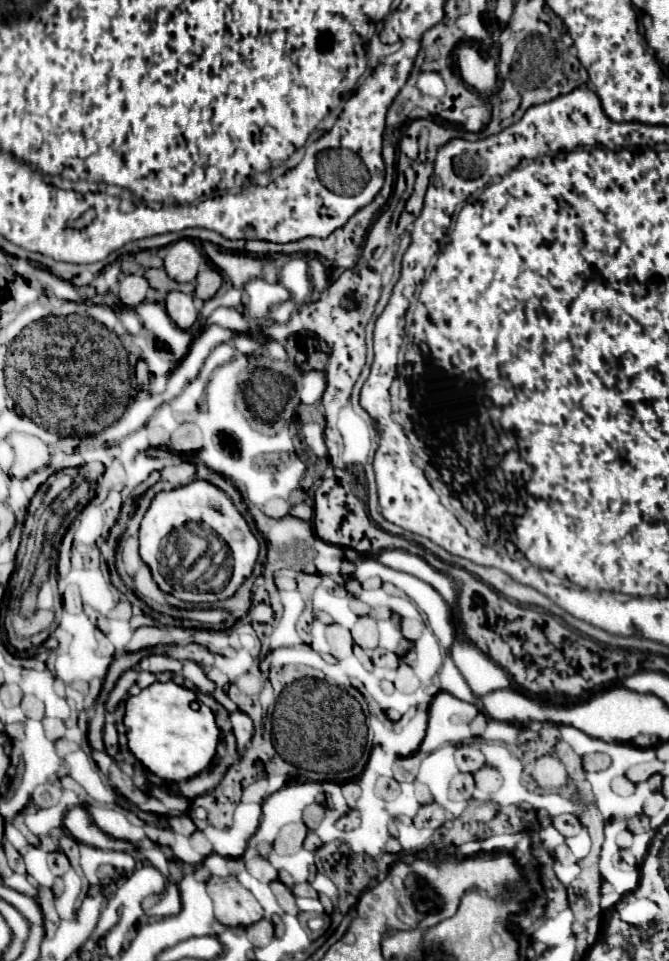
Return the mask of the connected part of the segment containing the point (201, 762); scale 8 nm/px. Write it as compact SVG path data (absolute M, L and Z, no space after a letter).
M171 680L153 682L125 704L125 728L129 750L155 776L171 782L189 780L201 774L215 758L219 744L219 726L209 706L197 700L197 694Z

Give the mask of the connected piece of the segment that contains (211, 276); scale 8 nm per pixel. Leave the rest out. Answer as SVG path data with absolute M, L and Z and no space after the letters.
M205 266L205 268L197 274L197 278L195 278L195 284L197 284L195 296L201 298L201 300L209 300L209 298L219 290L221 282L223 282L223 280L221 280L221 274L219 274L215 268Z

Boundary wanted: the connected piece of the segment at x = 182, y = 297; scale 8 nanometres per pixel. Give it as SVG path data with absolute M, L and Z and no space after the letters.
M169 292L165 304L167 304L167 314L179 328L189 330L197 322L197 308L191 296L183 292Z

